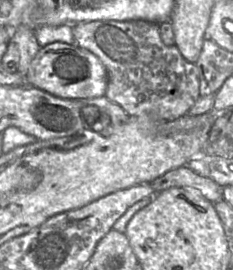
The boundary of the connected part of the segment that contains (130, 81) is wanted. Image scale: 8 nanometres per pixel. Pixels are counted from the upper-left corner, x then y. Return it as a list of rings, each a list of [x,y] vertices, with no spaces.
[[[93,20],[72,25],[72,33],[76,45],[93,53],[104,65],[108,76],[104,97],[119,105],[128,116],[146,115],[157,122],[172,121],[185,115],[199,98],[196,65],[185,60],[175,45],[163,44],[159,24],[145,20]]]

